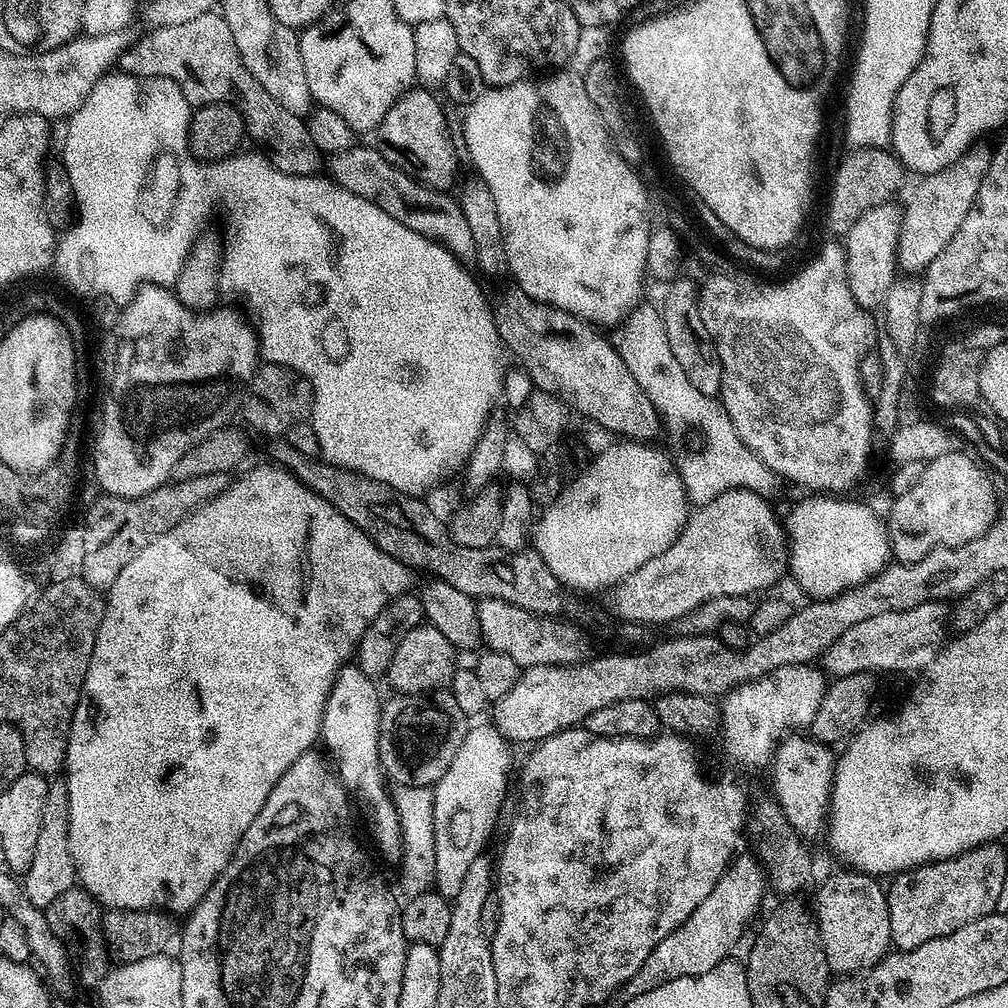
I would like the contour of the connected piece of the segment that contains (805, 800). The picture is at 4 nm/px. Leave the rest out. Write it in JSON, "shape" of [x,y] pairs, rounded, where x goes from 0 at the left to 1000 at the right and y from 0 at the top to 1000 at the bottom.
{"shape":[[[782,730],[771,737],[764,759],[768,793],[780,808],[783,819],[795,830],[810,829],[816,821],[818,824],[830,753],[830,747],[822,739],[805,732]]]}

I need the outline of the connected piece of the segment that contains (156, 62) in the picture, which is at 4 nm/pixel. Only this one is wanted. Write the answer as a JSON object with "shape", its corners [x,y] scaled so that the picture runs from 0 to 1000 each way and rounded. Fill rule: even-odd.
{"shape":[[[209,11],[196,18],[188,18],[188,22],[151,28],[148,33],[148,36],[140,35],[119,55],[117,67],[120,72],[136,77],[168,79],[177,85],[177,89],[181,89],[187,102],[191,105],[208,103],[208,97],[220,93],[226,81],[226,67],[230,63],[230,58],[220,58],[220,52],[224,52],[220,48],[228,46],[228,30],[224,30],[221,15]],[[194,77],[202,87],[200,91],[196,91],[198,85],[194,85]]]}

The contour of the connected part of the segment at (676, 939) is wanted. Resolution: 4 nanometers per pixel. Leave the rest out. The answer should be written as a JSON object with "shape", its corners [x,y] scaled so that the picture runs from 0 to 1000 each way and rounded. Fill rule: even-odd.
{"shape":[[[731,848],[715,867],[708,883],[681,911],[681,915],[669,923],[649,938],[645,950],[637,954],[633,966],[619,975],[613,988],[616,993],[633,990],[633,986],[641,986],[645,982],[653,982],[653,978],[661,978],[661,974],[669,974],[673,970],[682,968],[695,968],[723,951],[726,939],[734,933],[738,920],[750,909],[754,896],[760,885],[760,866],[758,858],[749,848]],[[747,849],[747,850],[746,850]]]}

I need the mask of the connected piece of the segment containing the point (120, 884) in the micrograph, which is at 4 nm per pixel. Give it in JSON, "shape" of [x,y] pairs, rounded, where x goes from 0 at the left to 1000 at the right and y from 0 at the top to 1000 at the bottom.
{"shape":[[[273,458],[258,460],[255,464],[247,466],[243,472],[238,472],[230,481],[223,483],[221,487],[210,493],[206,499],[195,504],[189,512],[187,512],[180,520],[173,522],[165,530],[156,532],[129,558],[125,558],[121,569],[113,573],[113,581],[106,584],[105,594],[103,595],[103,612],[101,621],[97,625],[97,633],[93,637],[93,649],[89,653],[89,661],[85,665],[83,674],[83,684],[79,686],[79,695],[75,701],[75,707],[71,713],[71,723],[67,733],[67,748],[65,751],[65,777],[67,779],[67,791],[69,792],[69,847],[75,856],[75,868],[78,876],[82,878],[86,885],[91,889],[96,897],[107,903],[122,903],[125,905],[145,905],[148,903],[162,903],[164,906],[183,905],[189,907],[197,899],[198,893],[208,883],[208,879],[213,875],[220,863],[230,853],[235,839],[238,837],[240,827],[256,812],[256,804],[264,800],[264,792],[268,792],[268,784],[288,764],[288,760],[299,750],[300,747],[307,745],[311,741],[310,737],[318,733],[317,721],[321,711],[321,701],[325,695],[325,689],[329,684],[329,678],[333,675],[333,670],[337,664],[342,662],[352,652],[353,642],[357,639],[359,629],[363,629],[363,621],[379,609],[379,605],[389,595],[394,595],[396,591],[402,590],[409,579],[410,568],[400,558],[393,556],[385,549],[381,549],[355,522],[349,520],[325,500],[315,490],[310,488],[294,472],[282,463],[278,463]]]}

